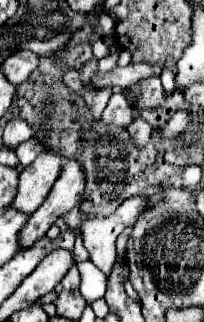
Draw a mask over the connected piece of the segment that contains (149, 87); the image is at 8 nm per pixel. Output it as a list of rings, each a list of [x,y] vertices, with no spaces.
[[[159,76],[143,78],[143,80],[139,80],[137,84],[125,88],[123,92],[131,92],[131,94],[133,94],[131,106],[133,106],[135,110],[139,110],[139,112],[161,108],[161,106],[165,106],[165,100],[167,100],[167,92],[165,92],[165,88],[161,86]]]

